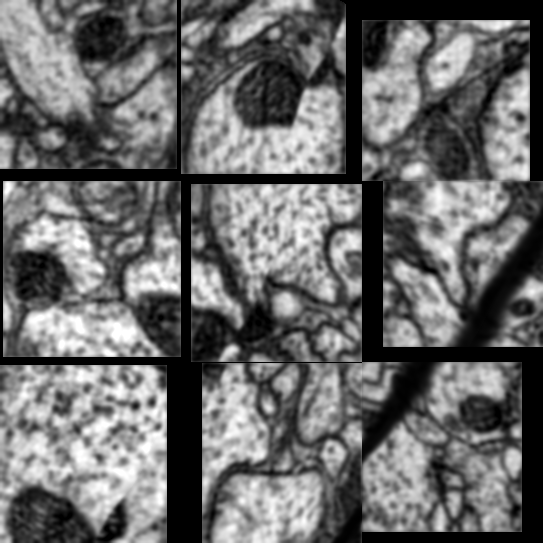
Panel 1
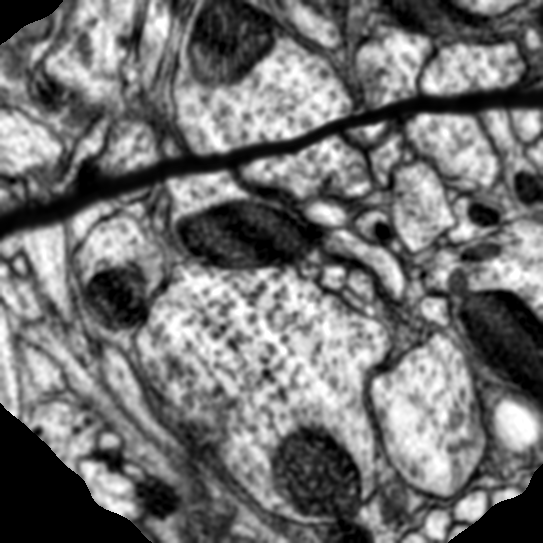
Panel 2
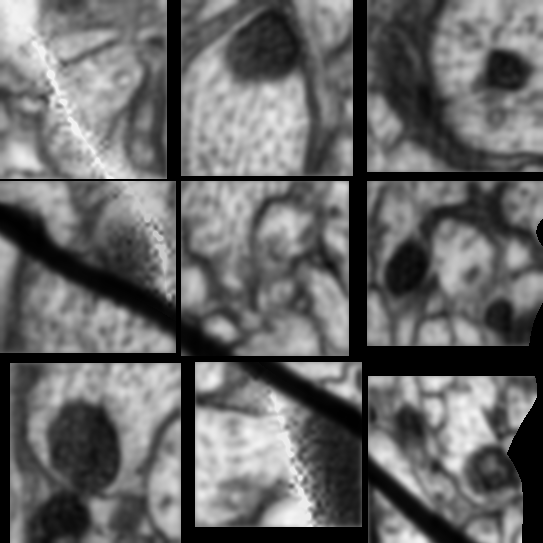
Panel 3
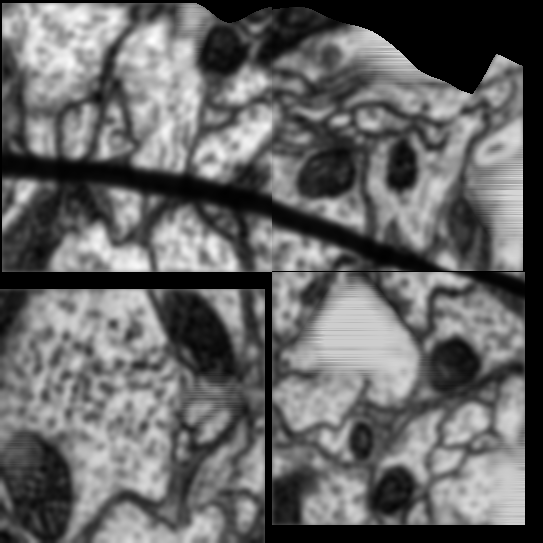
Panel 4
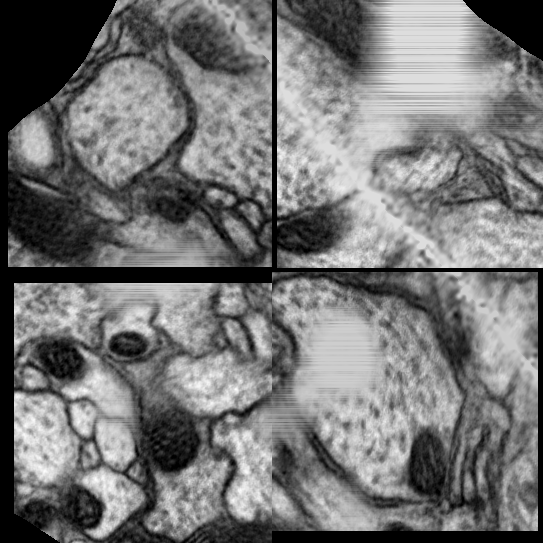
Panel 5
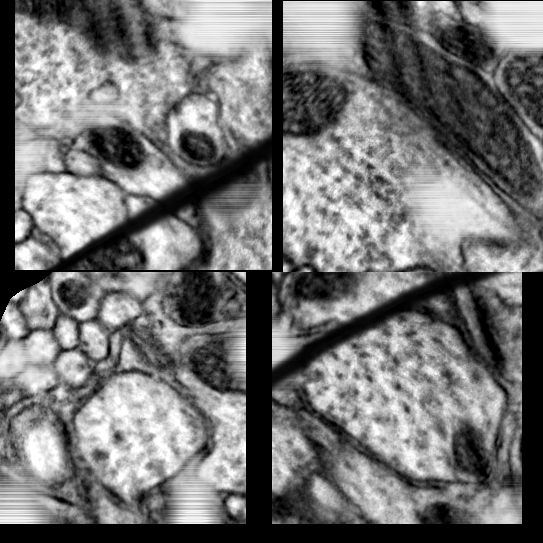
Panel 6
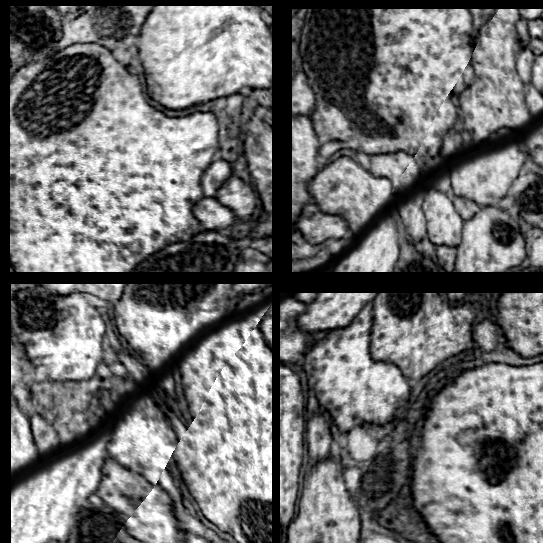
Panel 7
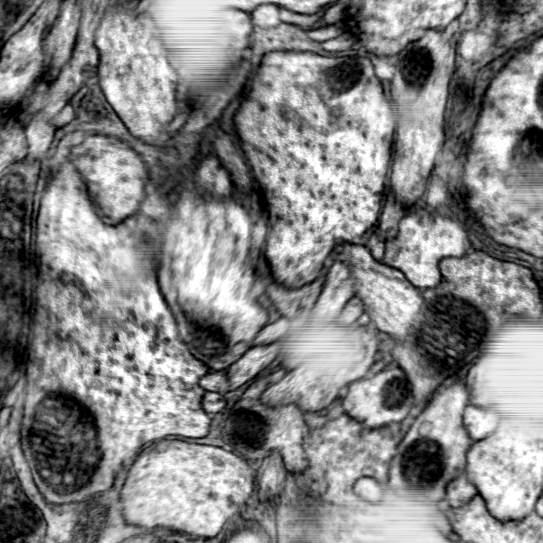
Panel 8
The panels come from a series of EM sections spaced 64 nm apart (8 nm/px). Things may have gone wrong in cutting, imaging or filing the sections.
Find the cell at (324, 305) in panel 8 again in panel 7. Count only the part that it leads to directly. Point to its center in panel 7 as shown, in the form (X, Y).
(285, 342)

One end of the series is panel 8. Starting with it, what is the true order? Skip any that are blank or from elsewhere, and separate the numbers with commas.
8, 6, 5, 4, 7, 1, 3, 2

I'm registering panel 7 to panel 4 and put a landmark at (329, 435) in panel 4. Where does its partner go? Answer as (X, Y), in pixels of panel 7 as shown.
(382, 168)

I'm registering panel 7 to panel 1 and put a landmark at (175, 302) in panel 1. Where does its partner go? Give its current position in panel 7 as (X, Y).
(158, 308)

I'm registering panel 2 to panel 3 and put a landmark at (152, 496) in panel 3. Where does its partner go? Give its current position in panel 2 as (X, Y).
(400, 469)

